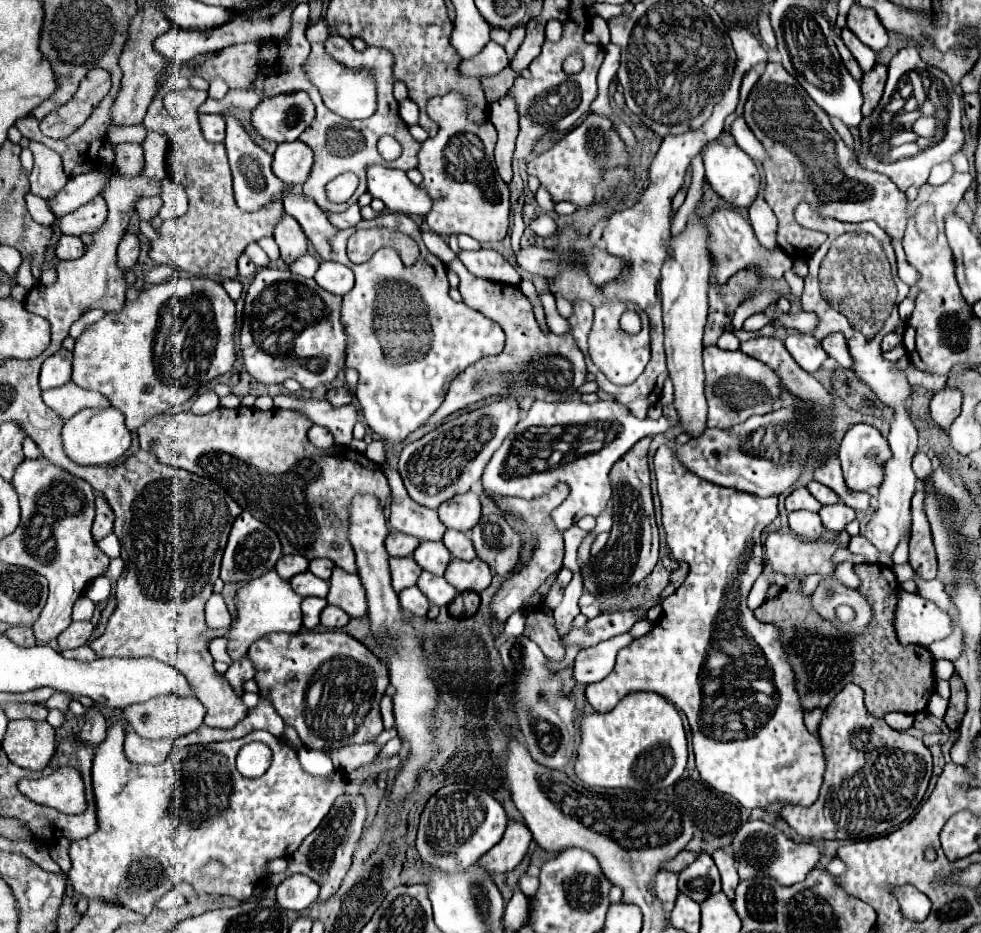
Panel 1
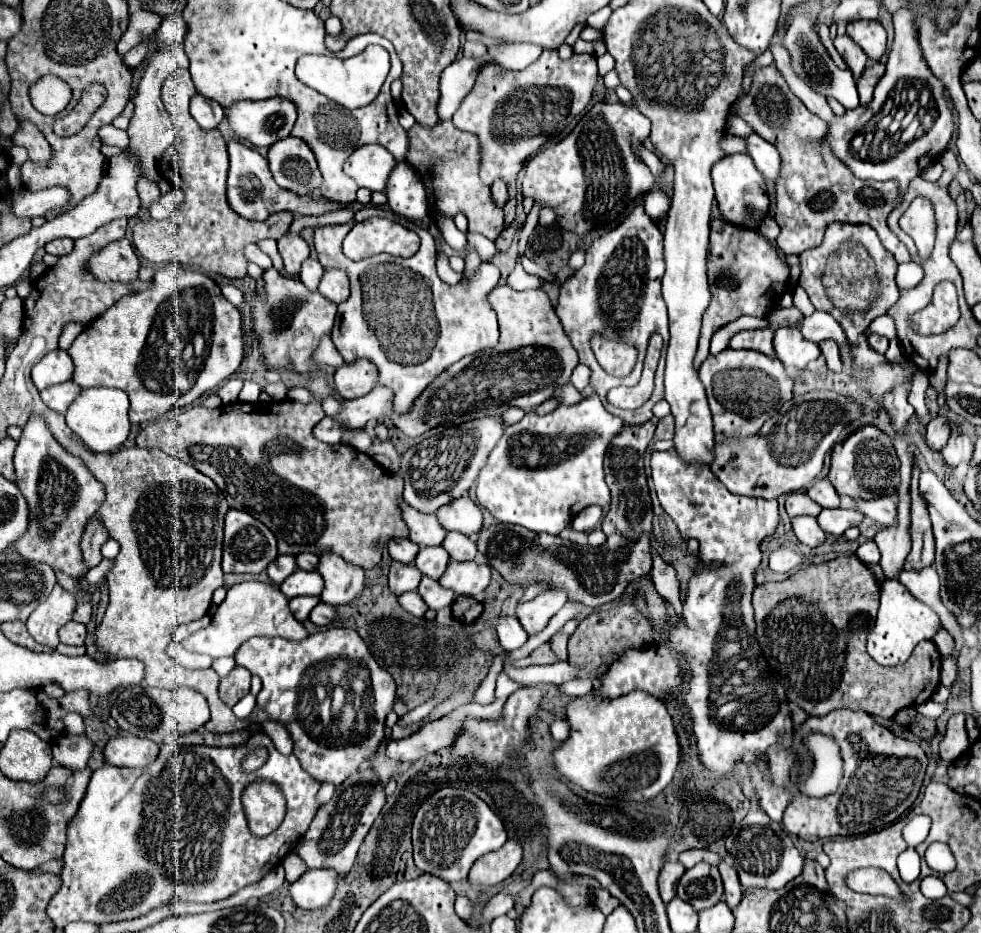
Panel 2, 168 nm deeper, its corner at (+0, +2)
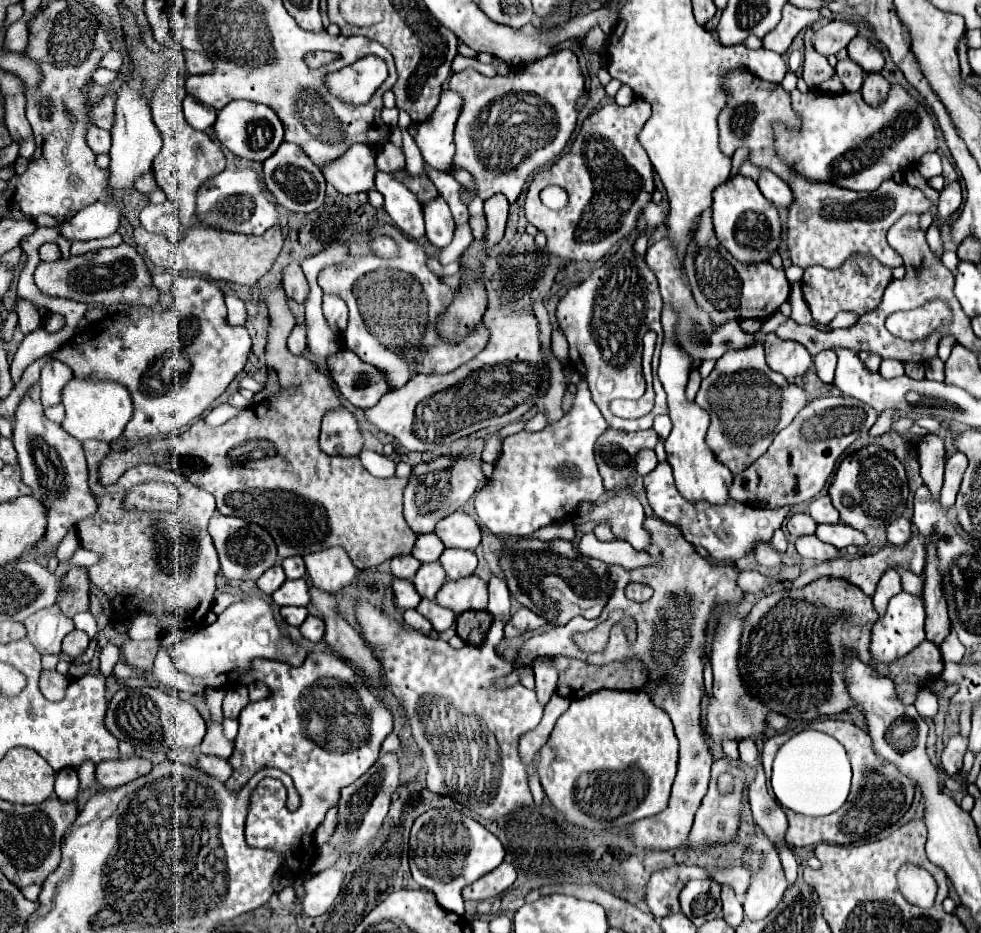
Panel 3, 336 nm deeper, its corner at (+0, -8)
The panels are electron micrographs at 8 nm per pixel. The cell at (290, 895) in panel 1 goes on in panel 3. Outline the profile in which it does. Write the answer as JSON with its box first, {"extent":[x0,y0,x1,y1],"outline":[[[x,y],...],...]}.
{"extent":[302,867,344,917],"outline":[[[334,867],[324,869],[324,871],[316,873],[312,879],[308,879],[306,897],[302,899],[302,907],[304,907],[306,915],[316,917],[316,915],[326,913],[332,907],[332,903],[336,901],[342,881],[344,881],[344,873]]]}

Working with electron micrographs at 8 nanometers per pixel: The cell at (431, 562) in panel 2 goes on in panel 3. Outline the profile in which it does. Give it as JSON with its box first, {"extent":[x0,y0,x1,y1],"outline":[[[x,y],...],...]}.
{"extent":[414,561,446,599],"outline":[[[434,561],[434,563],[424,563],[424,565],[416,571],[414,587],[416,587],[416,591],[420,593],[420,597],[434,599],[434,595],[436,595],[438,589],[444,585],[444,581],[446,581],[444,569],[440,567],[438,561]]]}

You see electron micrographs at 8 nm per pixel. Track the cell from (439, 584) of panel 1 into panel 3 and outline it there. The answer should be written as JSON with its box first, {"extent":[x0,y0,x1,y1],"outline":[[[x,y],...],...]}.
{"extent":[418,599,456,633],"outline":[[[422,599],[422,603],[418,605],[418,611],[420,611],[420,615],[424,615],[424,617],[432,623],[432,627],[434,627],[438,633],[450,629],[450,627],[454,625],[454,621],[456,621],[456,615],[454,615],[450,609],[440,607],[436,601]]]}

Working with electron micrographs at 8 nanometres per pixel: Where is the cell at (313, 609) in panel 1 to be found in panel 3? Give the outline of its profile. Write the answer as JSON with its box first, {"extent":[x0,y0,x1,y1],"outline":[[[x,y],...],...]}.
{"extent":[280,607,308,627],"outline":[[[280,607],[280,615],[288,625],[300,627],[302,621],[306,619],[308,611],[306,611],[306,607]]]}

